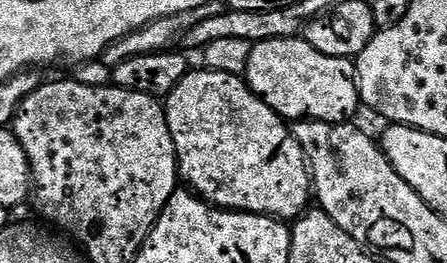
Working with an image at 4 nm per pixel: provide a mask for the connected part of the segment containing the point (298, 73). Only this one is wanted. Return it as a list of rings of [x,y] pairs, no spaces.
[[[299,36],[257,41],[250,51],[246,72],[248,86],[279,117],[295,123],[301,119],[348,123],[361,108],[356,67],[347,57],[322,55]]]

